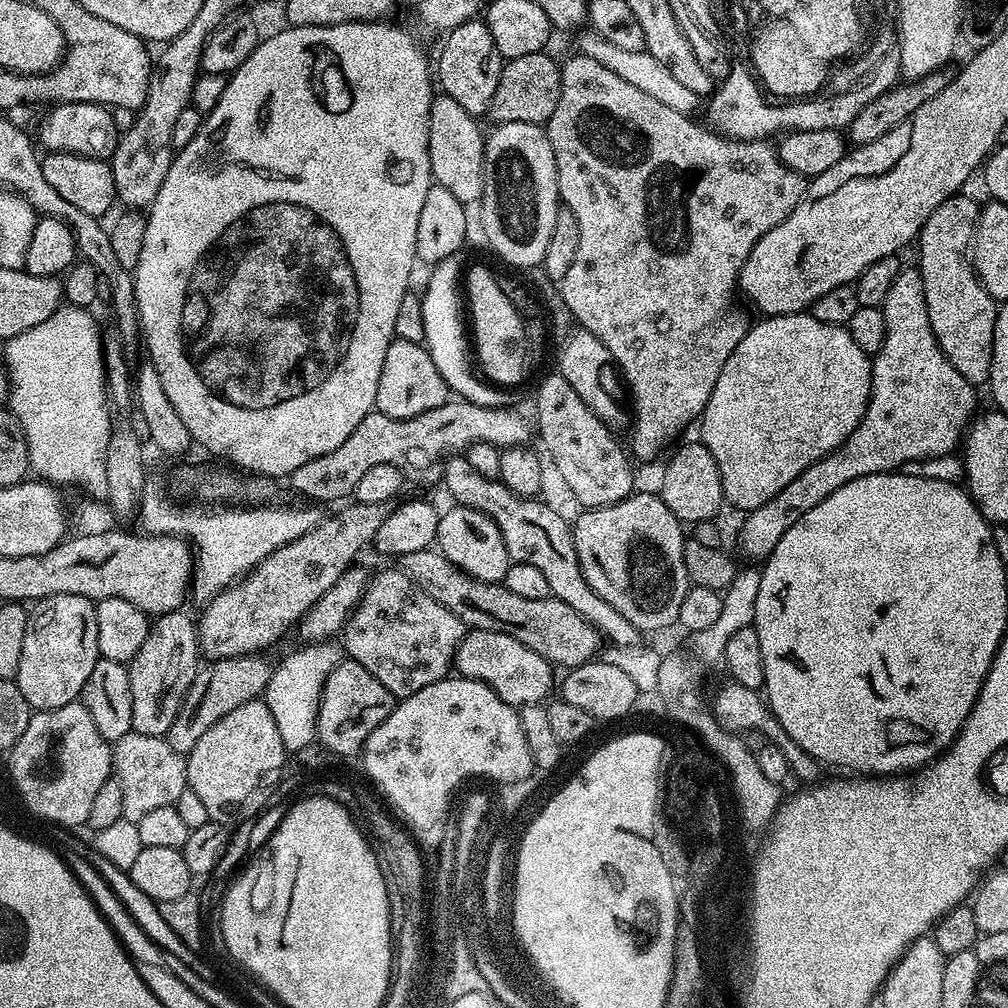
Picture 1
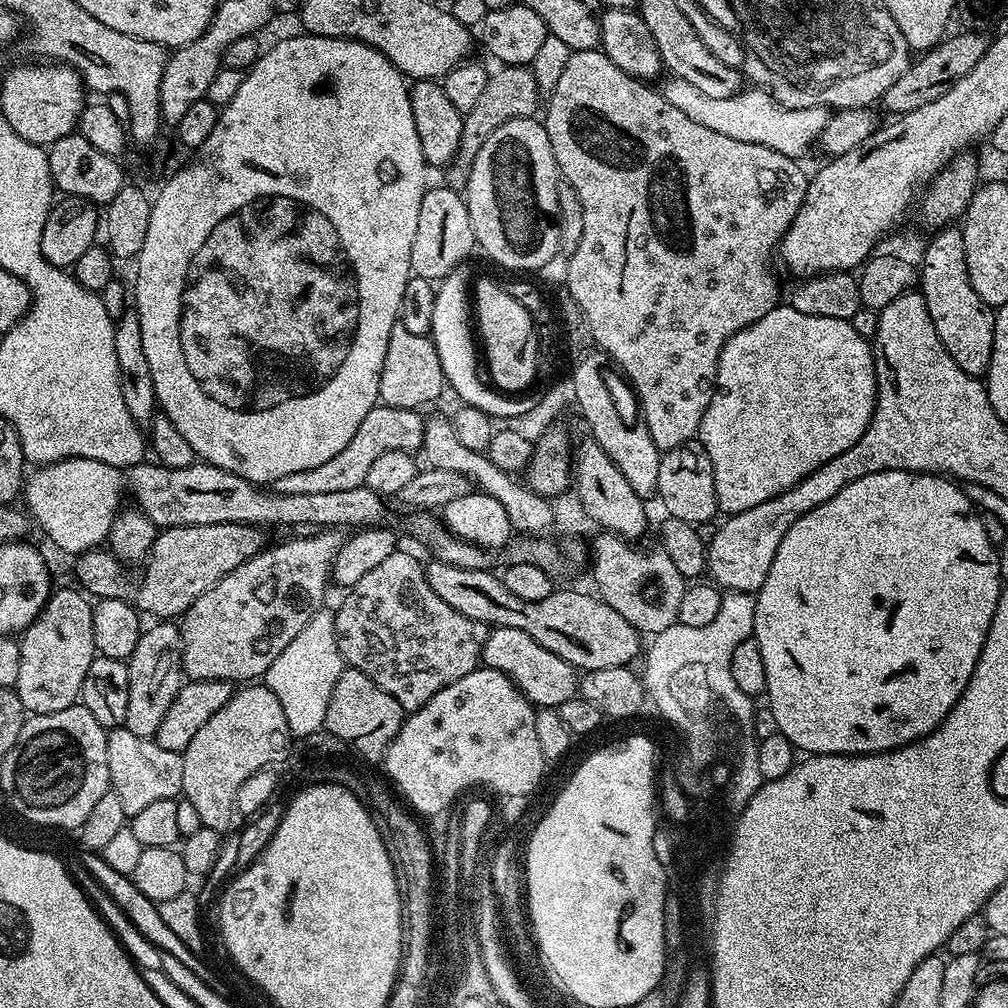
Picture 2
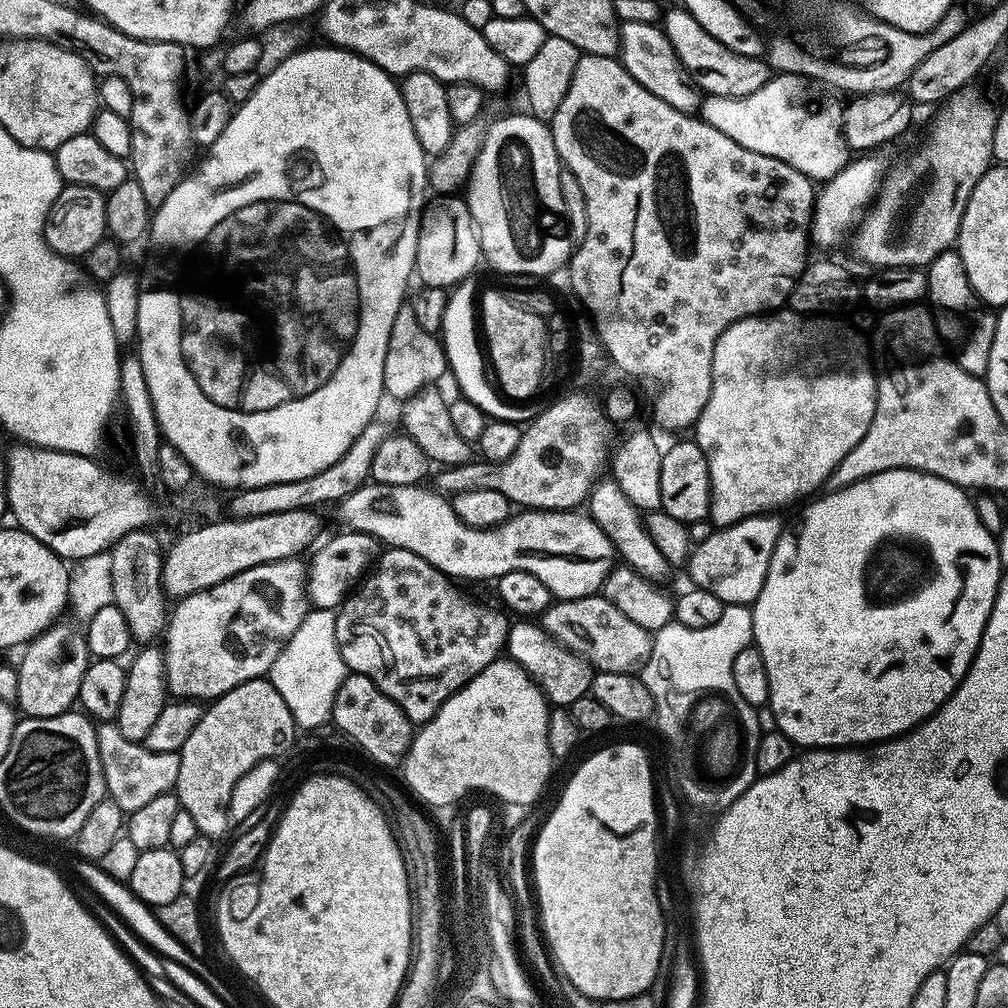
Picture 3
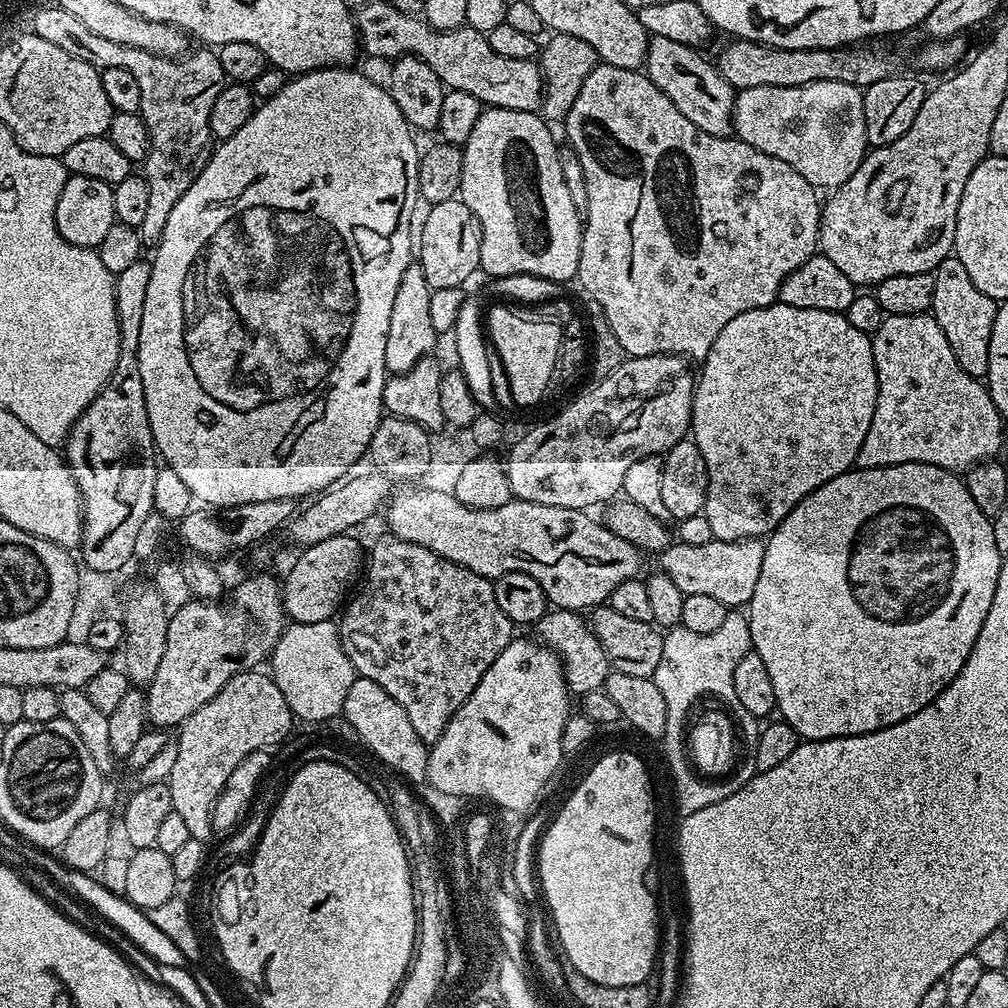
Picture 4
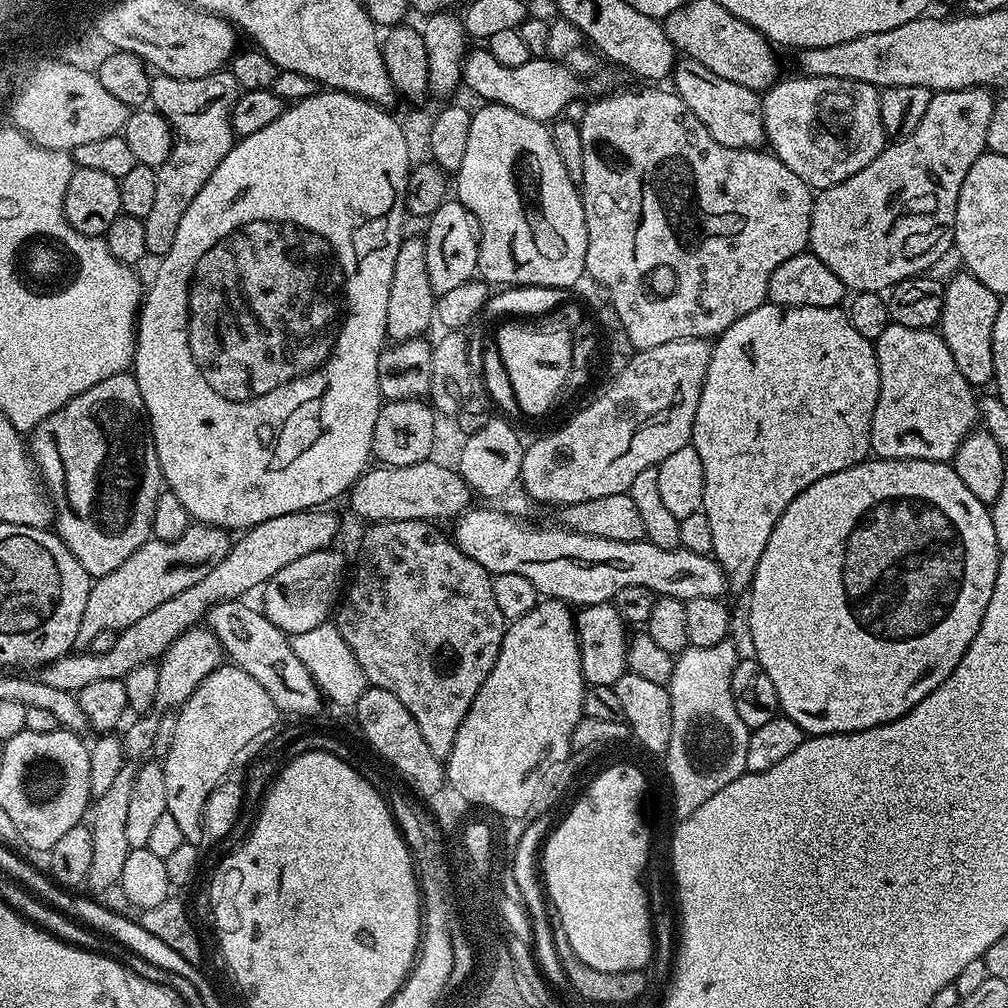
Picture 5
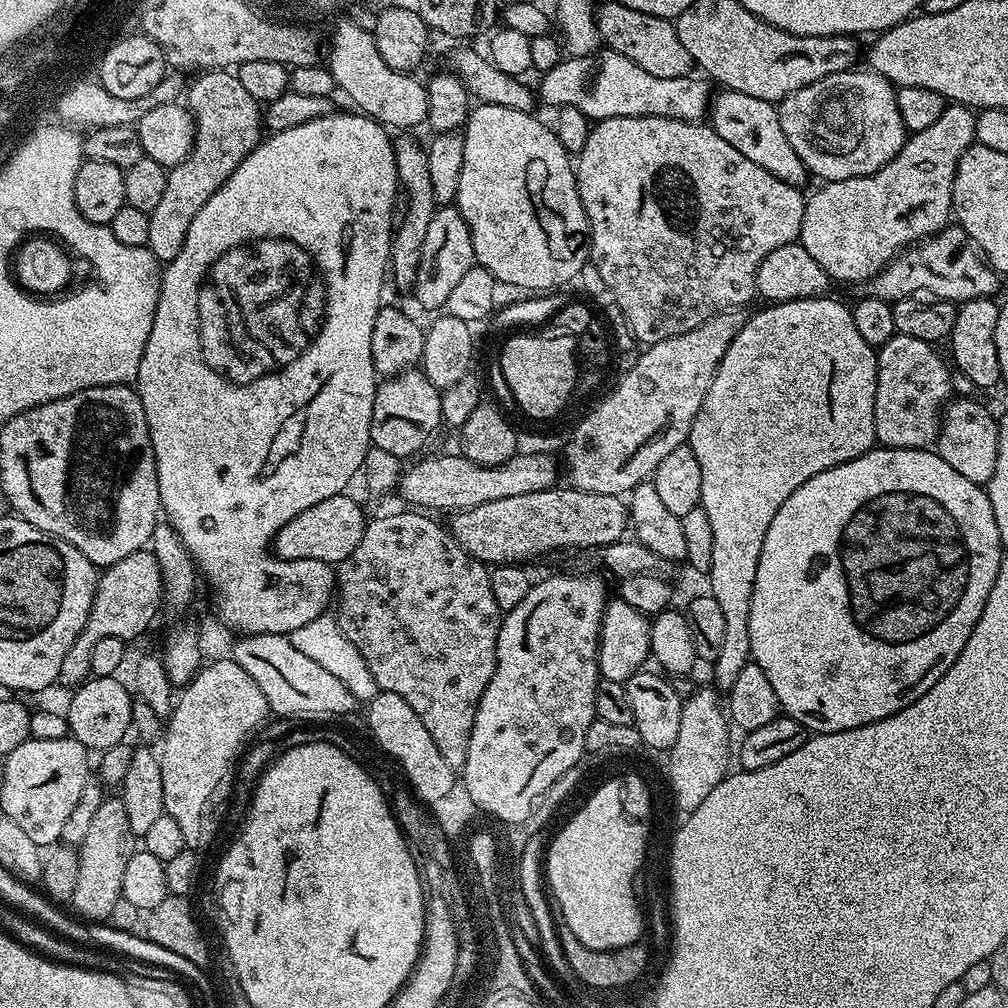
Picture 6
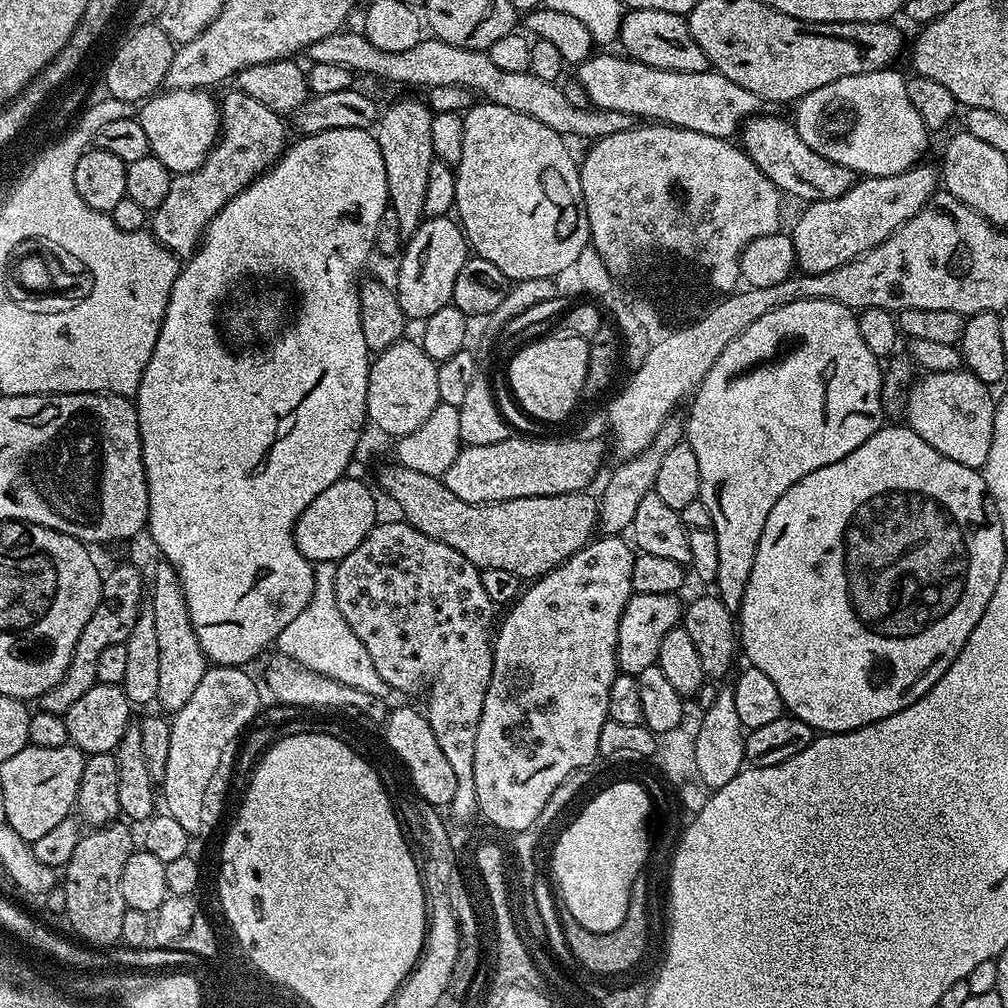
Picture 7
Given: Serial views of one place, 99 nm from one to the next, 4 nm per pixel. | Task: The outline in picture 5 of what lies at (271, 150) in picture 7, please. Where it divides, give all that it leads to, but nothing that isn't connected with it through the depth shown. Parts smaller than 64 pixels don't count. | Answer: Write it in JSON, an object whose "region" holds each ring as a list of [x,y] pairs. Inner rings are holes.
{"region":[[[228,70],[206,74],[206,78],[170,78],[159,74],[151,77],[150,104],[155,111],[164,115],[172,128],[172,153],[168,155],[166,162],[162,162],[156,169],[158,191],[154,207],[143,220],[146,230],[146,250],[149,257],[163,258],[167,254],[174,242],[174,234],[178,234],[178,222],[182,222],[182,214],[186,214],[190,202],[194,202],[198,190],[206,186],[206,178],[210,178],[210,174],[218,170],[218,162],[222,162],[222,158],[230,154],[234,143],[232,107],[237,95],[236,79]]]}

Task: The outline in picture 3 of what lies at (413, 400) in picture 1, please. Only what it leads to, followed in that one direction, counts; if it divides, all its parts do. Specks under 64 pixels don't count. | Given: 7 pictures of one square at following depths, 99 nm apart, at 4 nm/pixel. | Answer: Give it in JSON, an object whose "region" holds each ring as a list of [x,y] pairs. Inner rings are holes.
{"region":[[[406,302],[394,318],[394,326],[390,326],[390,342],[386,346],[386,362],[382,366],[385,393],[389,397],[393,396],[396,402],[403,402],[421,389],[435,385],[436,379],[448,371],[444,347],[437,333],[422,330],[411,303]]]}

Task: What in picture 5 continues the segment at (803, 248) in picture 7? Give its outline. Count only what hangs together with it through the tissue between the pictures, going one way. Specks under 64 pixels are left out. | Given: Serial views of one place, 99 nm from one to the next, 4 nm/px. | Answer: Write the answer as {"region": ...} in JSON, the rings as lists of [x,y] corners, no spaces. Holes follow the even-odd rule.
{"region":[[[977,86],[975,88],[963,88],[962,90],[950,90],[949,92],[937,92],[930,98],[930,106],[926,106],[926,114],[922,114],[922,122],[918,122],[918,126],[914,126],[914,130],[910,134],[906,134],[900,140],[892,140],[881,150],[878,158],[874,158],[874,162],[870,162],[870,166],[862,166],[862,170],[858,170],[858,174],[850,174],[850,178],[823,189],[813,199],[808,248],[813,256],[817,256],[822,262],[826,262],[826,266],[830,266],[830,270],[834,270],[834,274],[838,274],[838,278],[842,278],[845,289],[851,290],[853,293],[887,293],[888,289],[893,288],[898,282],[932,270],[932,267],[948,251],[950,253],[953,251],[956,239],[958,190],[962,190],[962,182],[966,182],[966,170],[970,170],[970,166],[974,166],[976,159],[986,150],[986,129],[990,123],[990,113],[993,111],[994,96],[987,88]]]}

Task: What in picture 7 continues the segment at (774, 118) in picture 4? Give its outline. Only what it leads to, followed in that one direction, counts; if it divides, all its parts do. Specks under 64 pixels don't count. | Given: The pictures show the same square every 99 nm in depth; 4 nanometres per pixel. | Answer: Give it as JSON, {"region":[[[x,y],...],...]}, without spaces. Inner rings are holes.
{"region":[[[883,68],[870,74],[854,74],[850,78],[838,78],[838,82],[830,82],[830,86],[822,86],[818,90],[810,90],[801,100],[795,101],[796,116],[794,123],[796,133],[822,158],[835,164],[846,166],[852,173],[861,177],[893,176],[910,170],[921,163],[924,151],[928,148],[930,129],[922,122],[918,110],[906,95],[906,79],[899,76],[892,68]]]}

